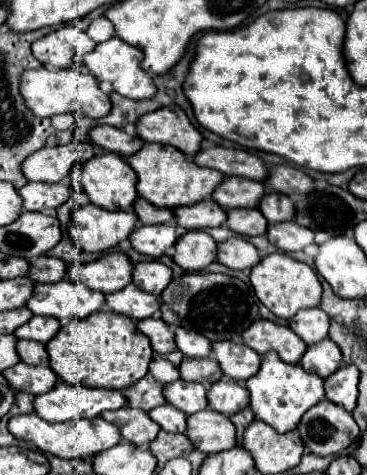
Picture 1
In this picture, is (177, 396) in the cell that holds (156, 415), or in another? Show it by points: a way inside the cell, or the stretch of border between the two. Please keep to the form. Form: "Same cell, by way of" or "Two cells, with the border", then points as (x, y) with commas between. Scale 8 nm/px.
Two cells, with the border (167, 403), (170, 403), (172, 406), (175, 406), (176, 408), (178, 408), (178, 410), (184, 412), (184, 414), (187, 414), (187, 416)

